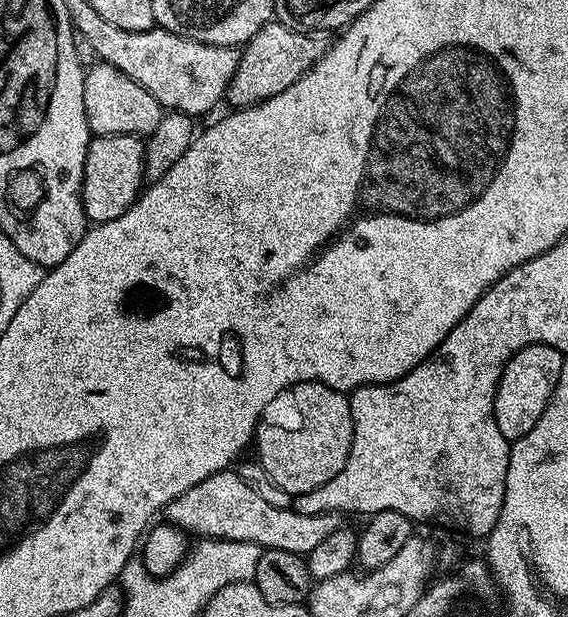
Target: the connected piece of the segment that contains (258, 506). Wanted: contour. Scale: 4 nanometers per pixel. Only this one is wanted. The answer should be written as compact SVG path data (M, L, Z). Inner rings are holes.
M234 469L212 473L212 477L204 477L204 481L200 481L200 485L192 485L192 489L180 493L180 497L176 497L176 501L172 501L166 506L164 519L169 526L179 527L190 537L252 541L264 549L284 549L288 553L296 553L303 557L309 556L310 551L316 549L316 545L320 545L320 541L332 537L332 533L336 533L340 529L339 516L328 511L313 515L312 513L300 513L293 506L273 507L252 484L245 483L234 472Z

